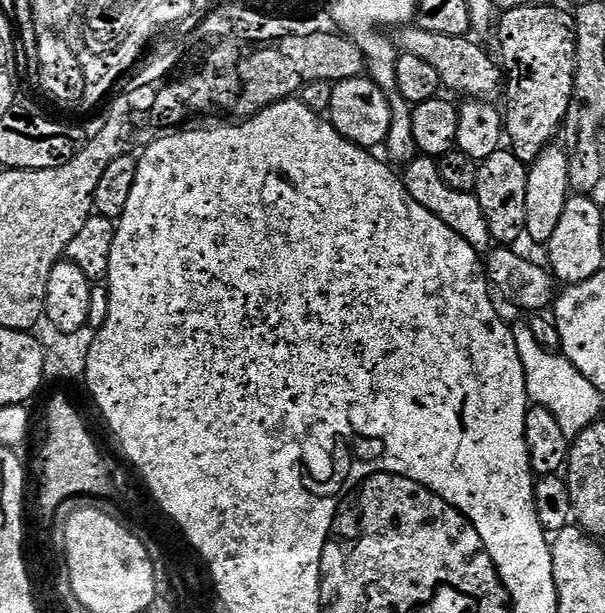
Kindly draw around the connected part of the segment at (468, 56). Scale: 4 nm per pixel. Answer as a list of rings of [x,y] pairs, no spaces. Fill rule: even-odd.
[[[417,24],[403,27],[398,35],[400,35],[398,44],[401,51],[432,62],[447,91],[450,89],[464,94],[463,97],[487,102],[497,101],[496,98],[499,99],[503,95],[505,71],[495,57],[493,59],[480,45],[476,44],[478,42],[475,39],[468,36],[436,34],[435,31],[424,30]]]

